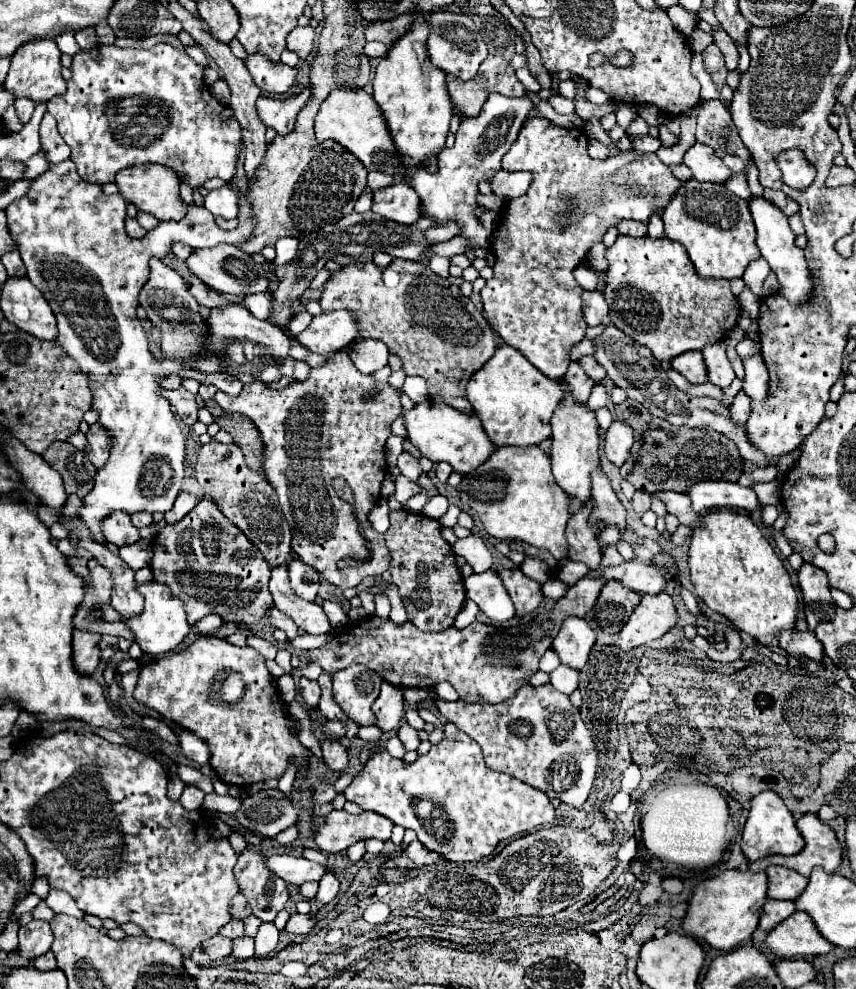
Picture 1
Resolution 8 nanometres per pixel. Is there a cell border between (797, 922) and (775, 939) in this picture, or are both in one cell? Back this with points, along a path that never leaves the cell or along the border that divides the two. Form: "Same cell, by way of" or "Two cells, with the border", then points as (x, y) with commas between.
Same cell, by way of (786, 928)

